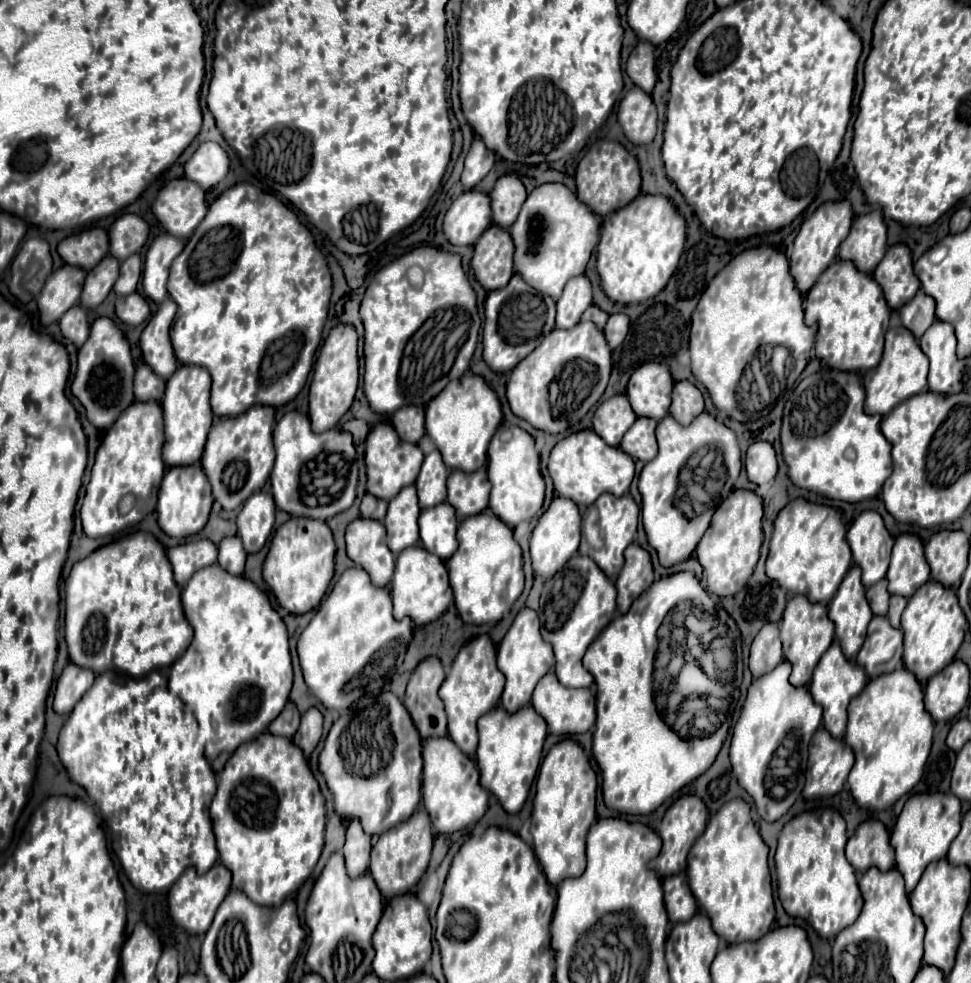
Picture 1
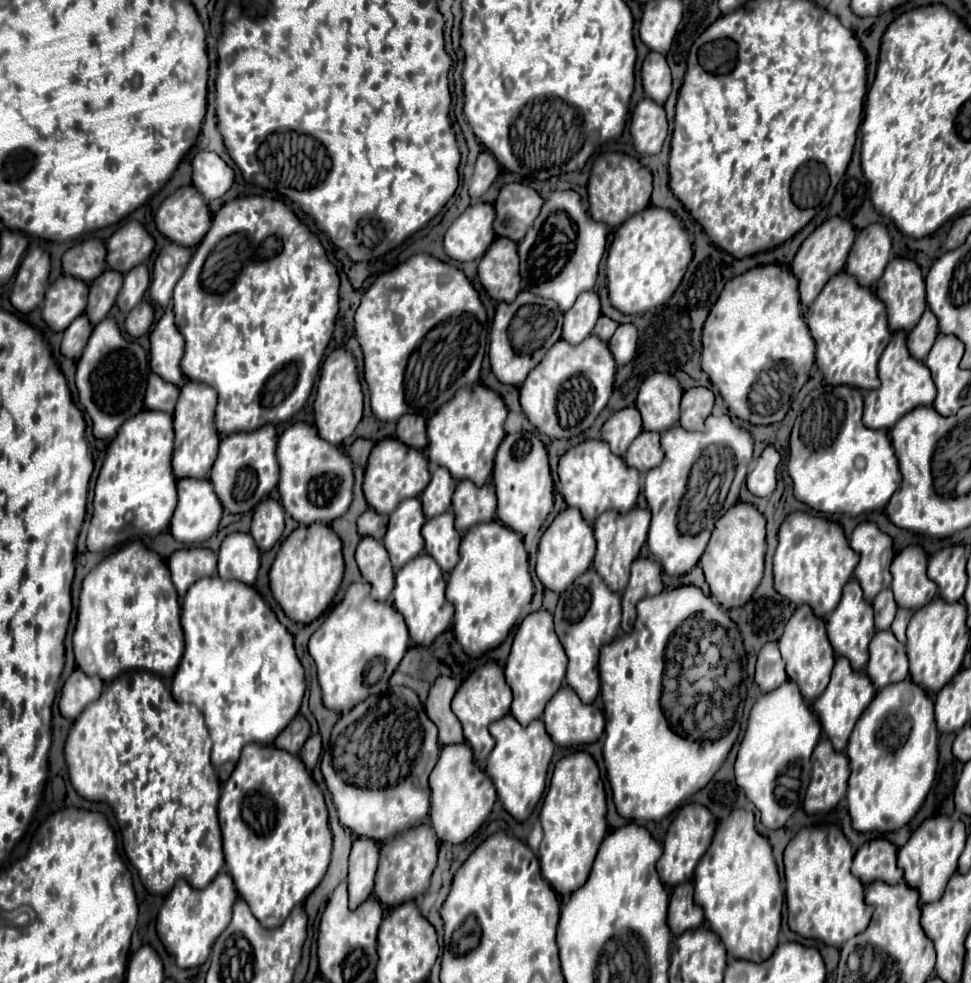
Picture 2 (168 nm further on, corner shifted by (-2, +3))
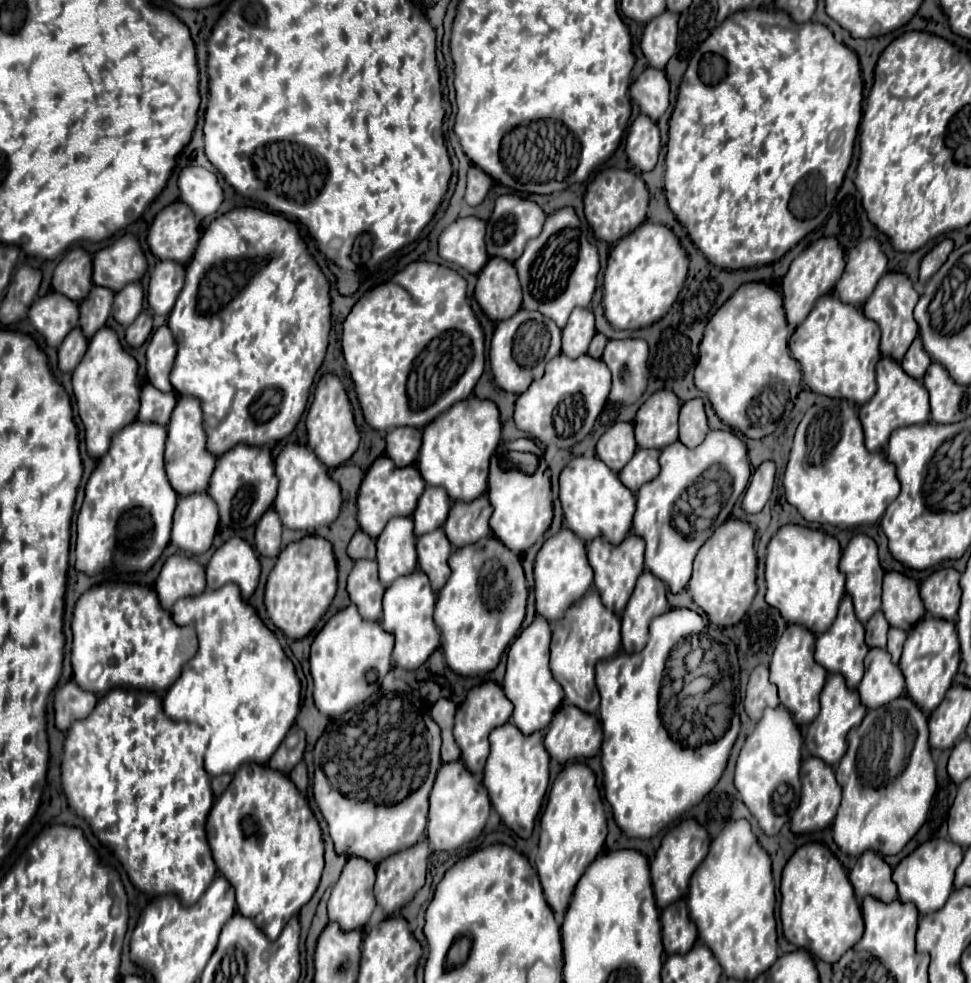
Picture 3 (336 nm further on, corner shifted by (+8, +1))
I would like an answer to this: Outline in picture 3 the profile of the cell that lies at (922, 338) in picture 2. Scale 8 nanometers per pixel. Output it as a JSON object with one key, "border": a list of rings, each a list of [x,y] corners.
{"border":[[[917,336],[917,338],[913,340],[911,348],[907,350],[905,358],[901,360],[901,366],[903,366],[903,370],[905,370],[911,378],[923,380],[923,376],[925,376],[927,368],[931,366],[931,362],[933,362],[933,360],[929,358],[929,354],[925,354],[925,350],[923,350],[923,346],[921,346],[921,338]]]}

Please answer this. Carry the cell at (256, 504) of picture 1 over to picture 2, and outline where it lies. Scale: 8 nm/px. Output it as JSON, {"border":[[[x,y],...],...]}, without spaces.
{"border":[[[263,498],[253,508],[251,536],[259,550],[271,550],[285,528],[285,510],[273,498]]]}

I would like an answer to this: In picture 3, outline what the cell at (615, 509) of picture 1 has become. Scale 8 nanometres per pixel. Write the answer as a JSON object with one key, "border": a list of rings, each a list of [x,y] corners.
{"border":[[[629,534],[629,538],[621,542],[621,546],[605,546],[601,538],[597,538],[597,542],[587,544],[589,566],[595,572],[595,590],[599,592],[603,604],[617,616],[623,614],[637,584],[637,578],[643,572],[643,552],[645,552],[645,542],[633,534]]]}

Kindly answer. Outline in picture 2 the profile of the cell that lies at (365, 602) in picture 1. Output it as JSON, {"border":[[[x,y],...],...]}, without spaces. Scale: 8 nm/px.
{"border":[[[367,582],[349,584],[343,600],[331,608],[309,640],[309,654],[317,668],[323,704],[335,712],[351,710],[359,700],[369,696],[369,690],[363,688],[363,672],[373,658],[385,658],[387,670],[393,674],[411,644],[403,616],[391,604],[371,598],[369,590],[371,584]]]}

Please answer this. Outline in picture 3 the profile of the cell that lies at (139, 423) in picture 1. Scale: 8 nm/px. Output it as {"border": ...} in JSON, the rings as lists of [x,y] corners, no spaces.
{"border":[[[139,420],[131,422],[129,426],[125,426],[125,430],[121,430],[121,434],[113,436],[109,452],[99,460],[87,482],[85,500],[77,518],[77,572],[95,576],[107,572],[111,566],[121,570],[125,568],[127,572],[149,572],[161,558],[171,540],[171,522],[179,498],[165,474],[165,440],[167,430],[163,426],[145,424]]]}

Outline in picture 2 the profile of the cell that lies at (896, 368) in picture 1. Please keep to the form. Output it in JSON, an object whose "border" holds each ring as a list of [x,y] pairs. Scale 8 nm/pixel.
{"border":[[[893,332],[891,342],[887,344],[881,360],[879,360],[879,380],[881,386],[865,392],[865,414],[863,424],[867,428],[885,428],[891,430],[895,422],[913,410],[915,406],[931,406],[935,400],[935,384],[931,380],[931,372],[923,360],[911,356],[905,344],[905,332]]]}

